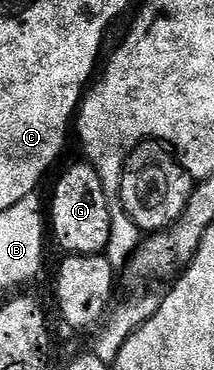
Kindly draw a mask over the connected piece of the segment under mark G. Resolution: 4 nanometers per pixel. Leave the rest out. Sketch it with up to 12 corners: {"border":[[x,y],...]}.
{"border":[[95,167],[55,184],[49,232],[73,256],[106,253],[111,203]]}

